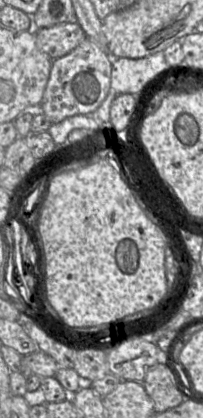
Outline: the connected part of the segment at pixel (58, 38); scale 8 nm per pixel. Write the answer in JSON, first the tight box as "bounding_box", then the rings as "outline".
{"bounding_box":[33,20,86,59],"outline":[[[76,20],[33,30],[38,48],[51,59],[68,54],[86,37],[84,30]]]}

